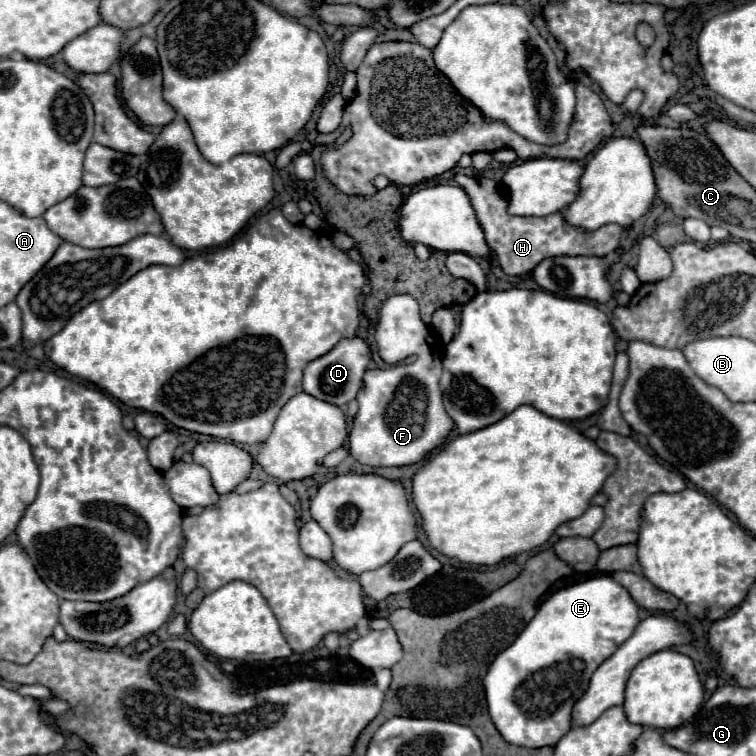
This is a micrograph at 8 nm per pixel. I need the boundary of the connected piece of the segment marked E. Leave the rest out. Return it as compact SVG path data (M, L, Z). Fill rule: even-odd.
M600 574L550 594L522 634L490 662L484 676L488 712L502 738L514 746L554 746L572 728L572 708L586 692L594 670L628 640L638 626L638 606L610 574Z

